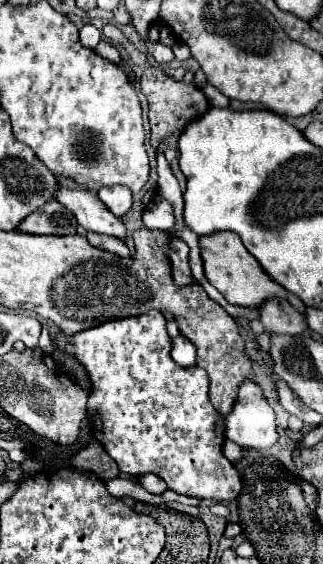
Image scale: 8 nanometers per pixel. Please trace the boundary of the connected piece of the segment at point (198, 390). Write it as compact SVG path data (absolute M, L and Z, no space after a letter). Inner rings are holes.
M151 310L141 316L131 316L123 320L111 320L101 326L83 330L73 338L63 332L53 336L53 342L65 352L73 354L87 370L91 380L91 394L87 401L87 419L91 434L97 438L107 454L117 462L119 470L129 476L139 476L153 472L161 476L169 490L187 496L199 496L203 500L231 502L241 492L241 478L235 466L223 456L221 446L225 436L221 436L223 416L213 410L209 402L209 378L199 366L183 368L173 362L169 348L171 338L165 328L165 318L161 312Z

